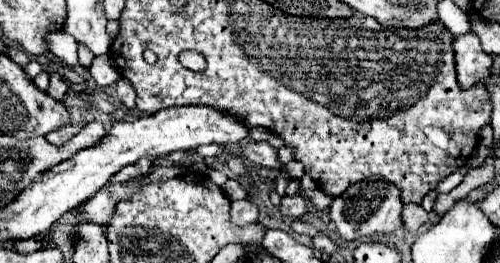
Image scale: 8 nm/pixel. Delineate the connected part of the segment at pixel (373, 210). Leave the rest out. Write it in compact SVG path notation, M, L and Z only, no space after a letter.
M361 180L341 196L337 196L331 204L329 216L337 226L337 232L343 240L357 240L357 238L375 238L385 236L395 230L401 230L401 198L397 186L385 180Z

